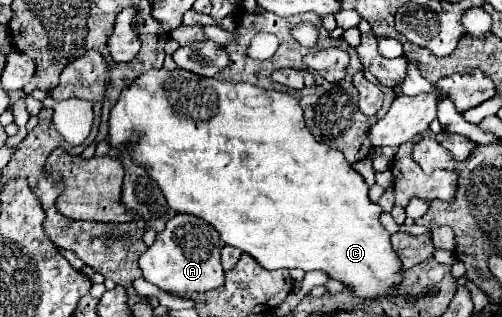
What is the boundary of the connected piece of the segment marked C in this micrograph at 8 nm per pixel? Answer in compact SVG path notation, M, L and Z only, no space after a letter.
M156 69L146 71L144 75L138 75L128 87L122 89L116 105L110 109L108 115L108 141L112 151L116 153L130 153L130 159L136 165L146 167L148 175L152 181L158 183L162 195L168 201L168 207L172 207L176 213L188 213L194 217L200 217L208 221L220 235L222 241L252 255L264 269L302 269L302 271L324 271L330 273L332 279L342 281L346 287L354 291L354 295L362 299L374 299L378 295L386 295L396 283L400 283L400 271L402 263L398 255L392 251L390 245L390 233L380 225L380 205L370 203L368 199L368 185L364 183L362 175L358 175L350 163L346 163L344 155L340 151L334 151L314 139L314 135L308 131L304 125L302 117L302 107L298 99L290 93L284 91L274 91L274 89L260 89L250 83L222 83L216 79L200 77L192 71L184 69Z

